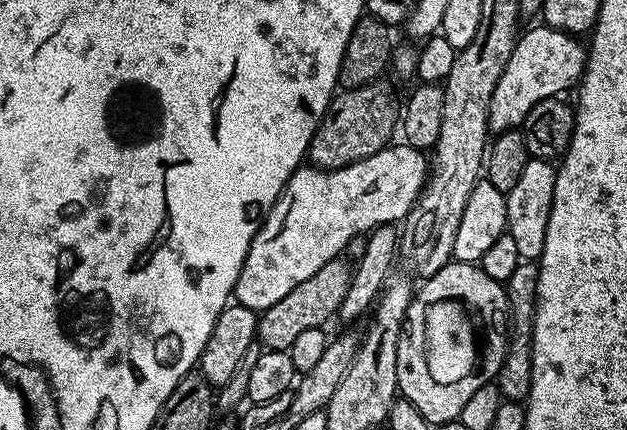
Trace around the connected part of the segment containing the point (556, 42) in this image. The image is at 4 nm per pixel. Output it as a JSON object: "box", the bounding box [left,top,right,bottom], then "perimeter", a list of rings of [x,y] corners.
{"box":[490,25,588,133],"perimeter":[[[545,25],[537,26],[519,34],[518,42],[512,49],[512,57],[508,57],[508,65],[504,65],[500,81],[496,81],[490,102],[491,132],[501,133],[521,128],[532,105],[540,105],[540,101],[566,93],[562,91],[568,90],[570,86],[573,88],[586,72],[588,51],[581,38]]]}

